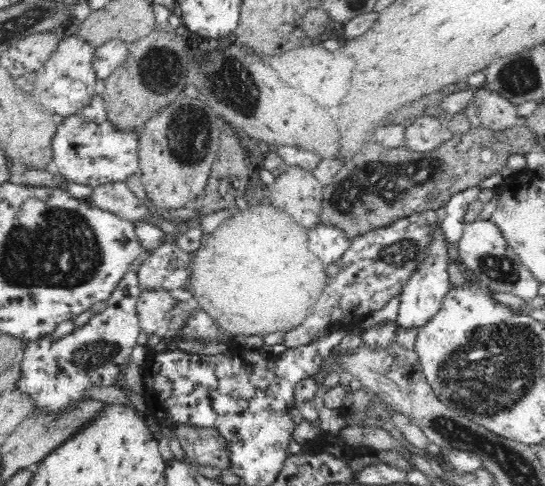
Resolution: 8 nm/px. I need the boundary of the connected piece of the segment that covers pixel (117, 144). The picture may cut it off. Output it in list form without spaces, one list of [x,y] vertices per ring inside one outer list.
[[[95,94],[88,105],[66,117],[52,139],[52,169],[67,181],[94,188],[106,183],[125,183],[139,171],[139,135],[132,129],[117,129],[107,117],[106,104]]]

